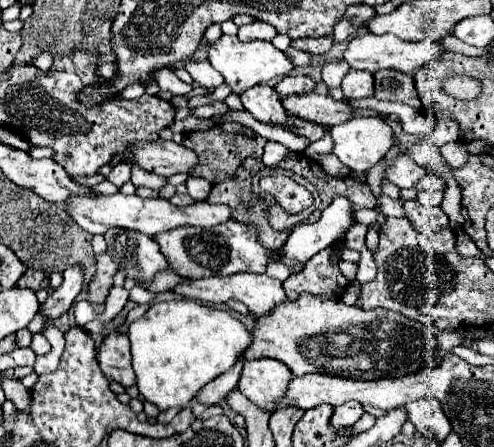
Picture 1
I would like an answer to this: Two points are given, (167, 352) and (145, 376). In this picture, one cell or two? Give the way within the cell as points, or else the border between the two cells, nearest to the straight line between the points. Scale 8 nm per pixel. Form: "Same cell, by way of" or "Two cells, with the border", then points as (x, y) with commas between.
Same cell, by way of (157, 365)

